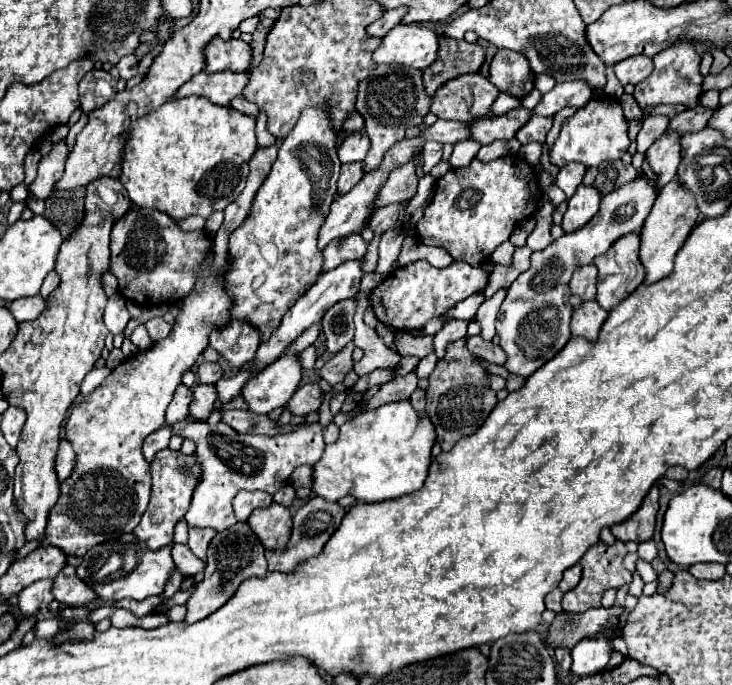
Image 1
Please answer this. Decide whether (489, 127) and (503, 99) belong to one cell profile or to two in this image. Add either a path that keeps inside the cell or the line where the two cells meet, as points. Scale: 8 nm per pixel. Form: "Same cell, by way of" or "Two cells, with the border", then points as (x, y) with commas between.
Two cells, with the border (487, 117), (500, 117), (522, 106)

